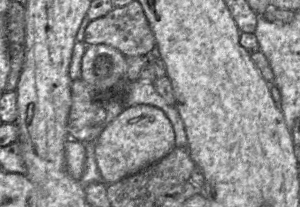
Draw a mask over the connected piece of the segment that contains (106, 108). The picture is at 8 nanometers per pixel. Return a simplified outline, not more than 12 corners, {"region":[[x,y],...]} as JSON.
{"region":[[130,83],[71,85],[69,138],[95,142],[125,109]]}

